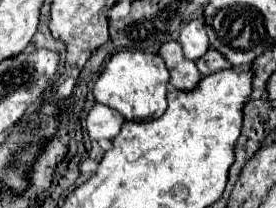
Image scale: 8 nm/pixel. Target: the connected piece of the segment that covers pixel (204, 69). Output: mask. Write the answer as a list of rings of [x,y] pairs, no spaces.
[[[209,48],[207,54],[197,60],[197,68],[199,68],[199,72],[201,72],[203,76],[207,76],[207,74],[213,74],[213,72],[217,72],[217,70],[231,68],[231,62],[229,62],[223,54],[219,54],[217,50],[211,50],[211,48]]]

